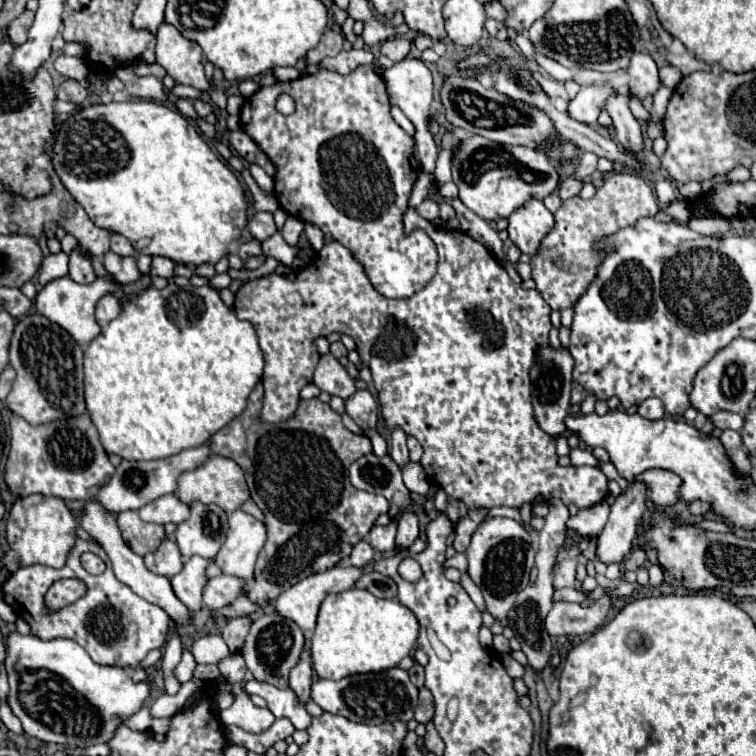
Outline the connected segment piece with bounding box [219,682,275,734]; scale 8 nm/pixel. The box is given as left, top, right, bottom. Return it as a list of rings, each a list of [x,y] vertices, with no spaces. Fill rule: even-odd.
[[[243,682],[233,684],[231,692],[235,696],[233,706],[227,710],[219,710],[221,722],[225,726],[235,724],[247,732],[258,734],[264,732],[264,729],[268,729],[275,722],[275,716],[271,714],[269,708],[257,708],[251,702],[251,696],[245,692]]]

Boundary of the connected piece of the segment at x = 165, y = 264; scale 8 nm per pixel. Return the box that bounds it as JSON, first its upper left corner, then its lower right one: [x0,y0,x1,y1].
[151,256,175,278]

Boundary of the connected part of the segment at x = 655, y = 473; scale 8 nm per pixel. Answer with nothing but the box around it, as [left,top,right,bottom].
[633,470,681,506]

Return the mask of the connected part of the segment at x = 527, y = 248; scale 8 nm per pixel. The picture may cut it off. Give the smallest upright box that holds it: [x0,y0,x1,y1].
[509,200,553,254]

